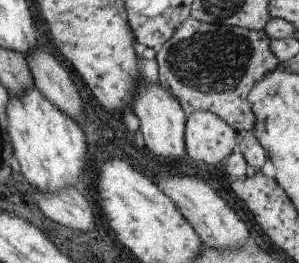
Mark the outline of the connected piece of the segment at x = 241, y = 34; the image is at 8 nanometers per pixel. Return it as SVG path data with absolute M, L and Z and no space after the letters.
M190 16L172 38L157 49L159 85L180 103L187 117L198 110L212 111L233 130L250 132L254 126L254 113L246 97L250 89L279 64L270 51L271 41L263 29L204 23Z

